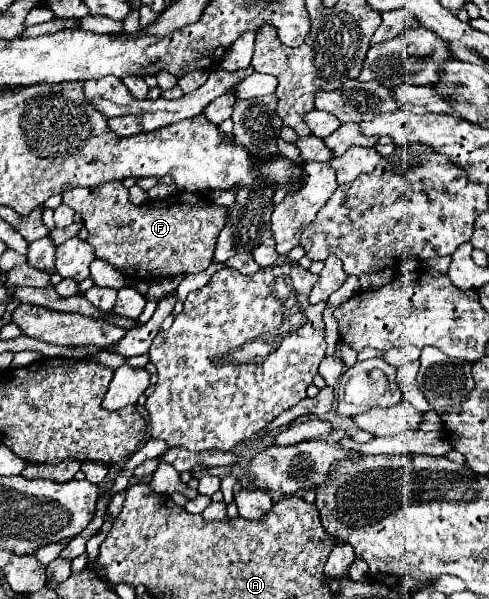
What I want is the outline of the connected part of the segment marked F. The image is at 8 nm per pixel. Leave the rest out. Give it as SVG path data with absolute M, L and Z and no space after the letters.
M111 181L103 187L69 189L61 197L65 205L81 215L89 231L87 241L95 247L97 259L117 267L131 281L205 271L213 263L217 237L227 219L227 207L215 205L201 193L179 191L159 203L133 205L121 181Z

